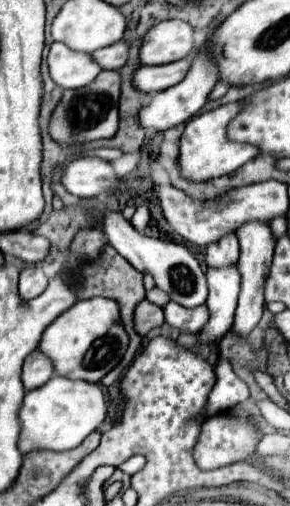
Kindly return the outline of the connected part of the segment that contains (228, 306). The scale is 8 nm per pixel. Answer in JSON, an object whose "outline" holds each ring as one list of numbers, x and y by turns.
{"outline":[[237,265,207,271,209,319,199,331,199,345,211,345,221,339,233,327,233,315,239,295,239,271]]}

